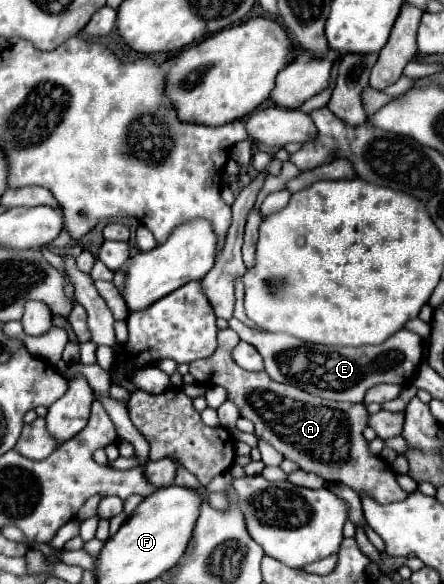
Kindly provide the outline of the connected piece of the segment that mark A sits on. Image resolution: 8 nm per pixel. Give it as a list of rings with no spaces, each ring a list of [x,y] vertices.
[[[230,328],[219,330],[217,340],[216,352],[210,358],[192,362],[190,374],[200,384],[224,386],[228,390],[228,398],[236,402],[242,418],[254,422],[256,436],[270,442],[284,458],[296,462],[302,470],[316,472],[328,482],[346,484],[358,494],[372,494],[372,498],[378,498],[380,504],[408,498],[408,492],[398,486],[390,466],[368,450],[362,430],[368,426],[370,414],[364,404],[316,398],[296,386],[274,382],[266,372],[248,372],[232,358],[232,350],[240,342],[237,333]]]

